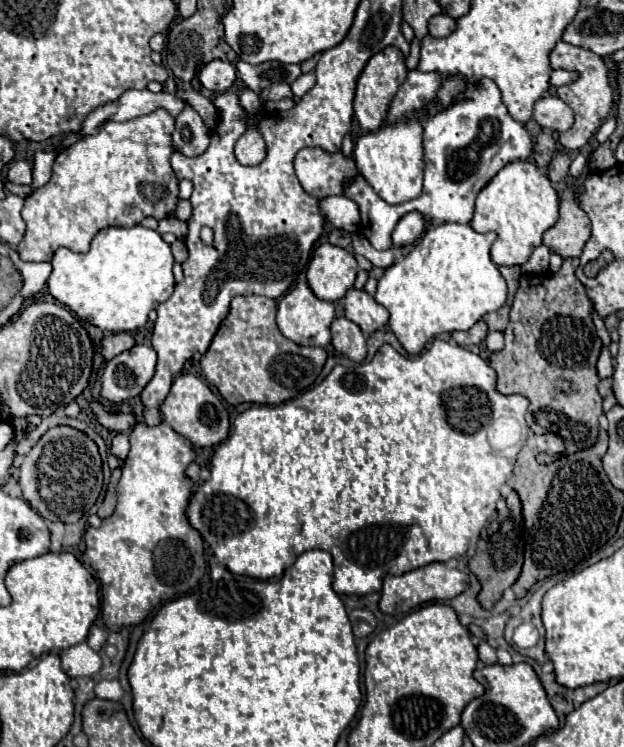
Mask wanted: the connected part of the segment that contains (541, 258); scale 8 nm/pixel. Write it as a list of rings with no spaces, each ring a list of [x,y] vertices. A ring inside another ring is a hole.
[[[540,244],[538,248],[534,248],[530,260],[522,266],[522,272],[524,274],[546,274],[548,260],[550,260],[550,248],[546,244]]]

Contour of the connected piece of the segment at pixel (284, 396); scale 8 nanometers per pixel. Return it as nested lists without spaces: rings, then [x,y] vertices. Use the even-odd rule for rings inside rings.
[[[236,296],[230,314],[220,324],[200,368],[210,386],[236,406],[242,402],[282,404],[310,388],[326,362],[324,348],[306,348],[284,338],[276,326],[276,302],[266,296]],[[296,382],[296,384],[294,384]]]

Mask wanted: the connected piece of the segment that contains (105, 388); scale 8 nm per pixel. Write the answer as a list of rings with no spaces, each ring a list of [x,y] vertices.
[[[150,346],[134,348],[108,360],[102,372],[102,398],[108,402],[124,402],[136,398],[152,380],[156,370],[156,352]]]

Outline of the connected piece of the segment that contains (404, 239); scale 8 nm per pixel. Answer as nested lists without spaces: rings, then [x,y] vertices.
[[[408,212],[396,224],[394,234],[392,234],[392,242],[394,242],[394,246],[408,244],[408,242],[416,240],[422,234],[422,230],[424,230],[424,216],[420,212]]]

